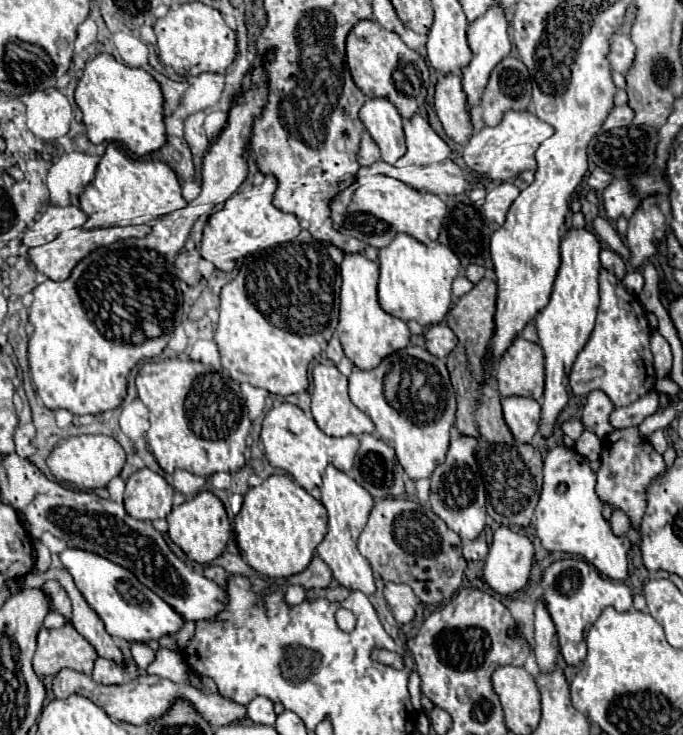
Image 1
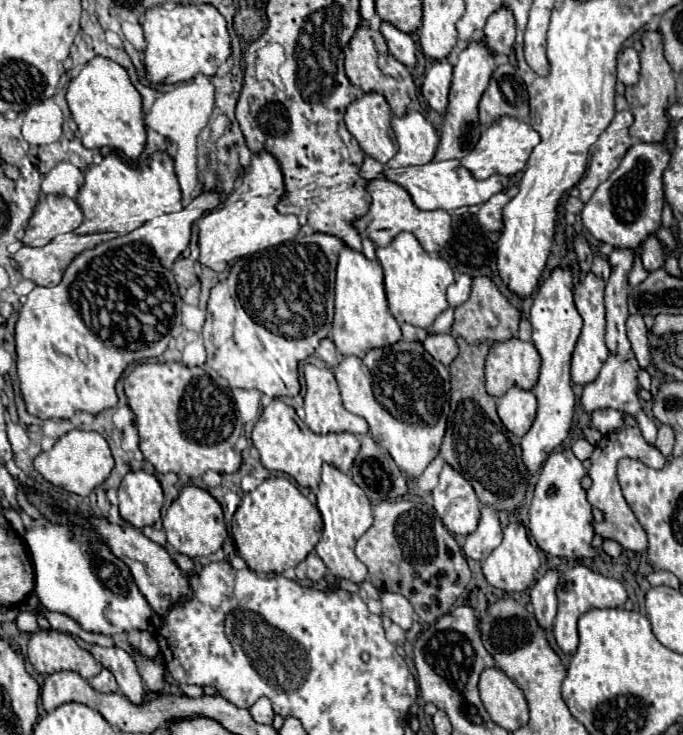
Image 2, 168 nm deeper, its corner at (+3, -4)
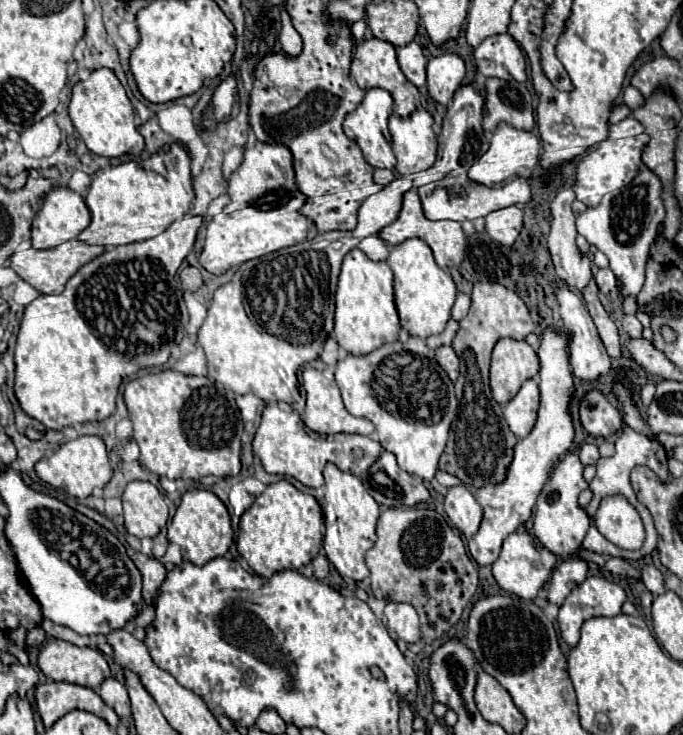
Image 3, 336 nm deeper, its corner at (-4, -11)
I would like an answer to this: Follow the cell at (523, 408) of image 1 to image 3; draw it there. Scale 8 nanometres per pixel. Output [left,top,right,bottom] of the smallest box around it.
[504,379,538,439]

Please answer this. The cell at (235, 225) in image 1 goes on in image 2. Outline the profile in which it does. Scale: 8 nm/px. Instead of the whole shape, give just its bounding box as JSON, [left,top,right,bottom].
[197,152,299,272]

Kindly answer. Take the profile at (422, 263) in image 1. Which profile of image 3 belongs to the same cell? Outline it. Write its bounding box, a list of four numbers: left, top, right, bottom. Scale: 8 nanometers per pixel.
[386,239,456,339]

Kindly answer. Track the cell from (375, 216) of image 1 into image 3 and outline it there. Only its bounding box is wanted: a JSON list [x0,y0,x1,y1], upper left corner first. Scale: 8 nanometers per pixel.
[378,191,466,269]

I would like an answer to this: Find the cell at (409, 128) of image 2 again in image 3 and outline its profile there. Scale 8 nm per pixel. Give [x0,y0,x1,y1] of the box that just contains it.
[388,109,436,175]

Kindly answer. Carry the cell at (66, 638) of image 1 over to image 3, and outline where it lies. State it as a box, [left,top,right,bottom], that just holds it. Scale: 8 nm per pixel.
[38,637,110,689]

